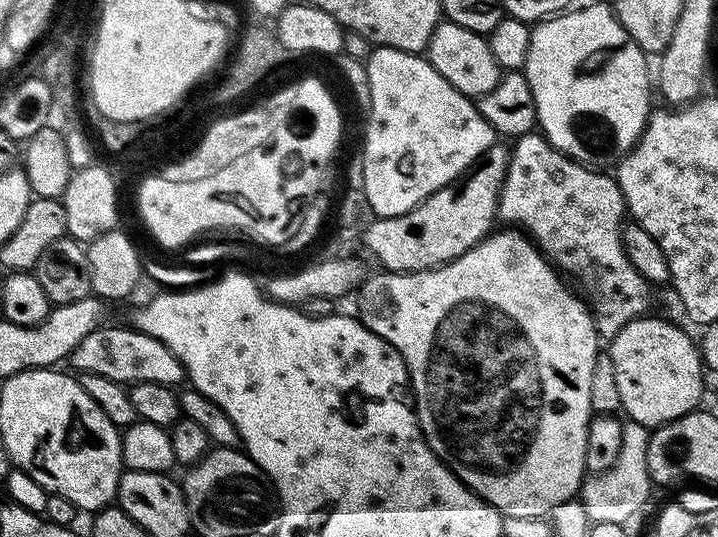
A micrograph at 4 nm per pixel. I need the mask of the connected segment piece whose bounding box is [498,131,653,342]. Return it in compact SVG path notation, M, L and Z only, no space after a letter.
M535 131L528 132L525 136L515 137L511 145L506 178L500 191L498 216L501 221L508 223L505 225L515 226L527 233L565 277L573 276L576 279L575 287L582 293L592 313L592 321L596 323L596 331L605 341L613 340L622 326L649 311L648 303L652 300L653 289L631 265L623 246L621 229L626 224L626 209L624 195L615 175L571 160L554 148L549 140L545 140L543 135Z

